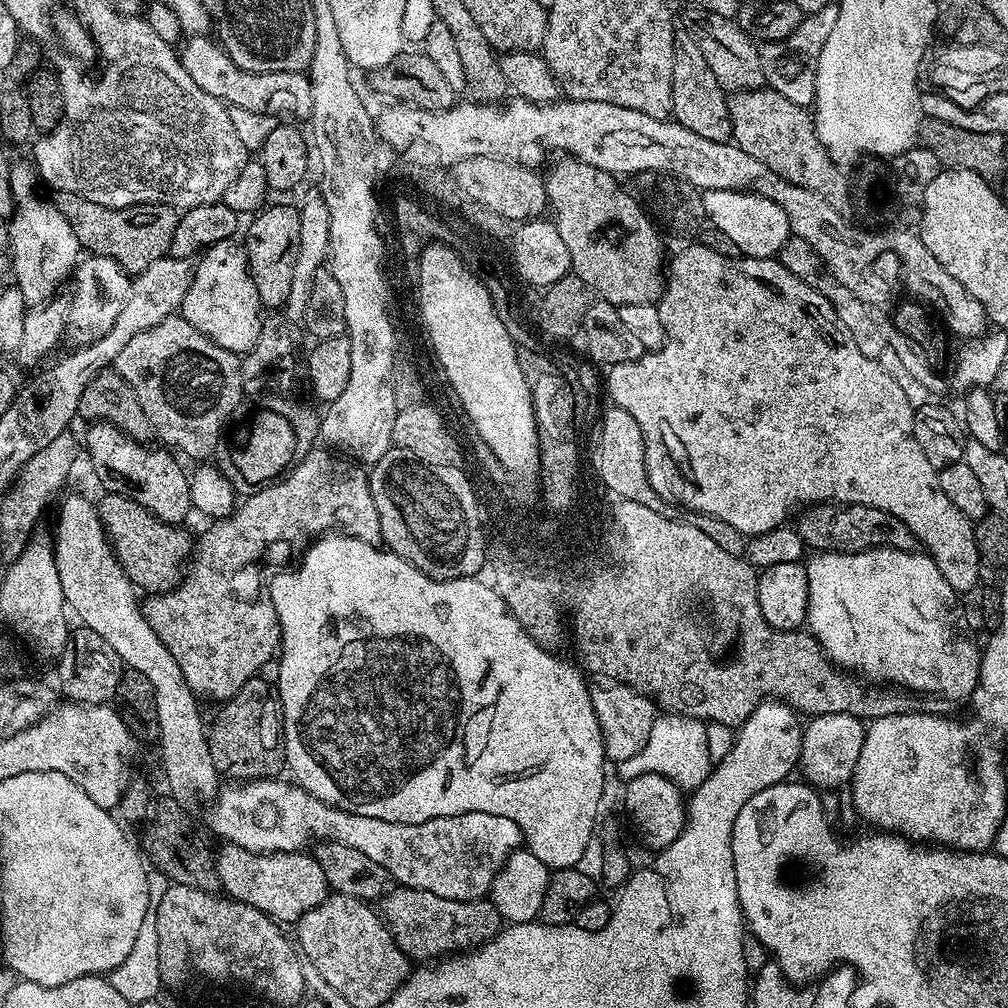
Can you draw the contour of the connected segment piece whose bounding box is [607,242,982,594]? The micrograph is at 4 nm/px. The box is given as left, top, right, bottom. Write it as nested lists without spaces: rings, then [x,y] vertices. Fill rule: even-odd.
[[[696,242],[696,244],[692,244],[692,245],[690,245],[690,246],[689,246],[689,248],[684,248],[684,249],[682,249],[682,250],[681,250],[681,252],[680,252],[680,253],[678,253],[678,254],[677,254],[677,256],[676,256],[676,257],[674,257],[674,258],[673,258],[673,260],[672,260],[672,265],[670,265],[670,263],[669,263],[669,264],[668,264],[668,265],[667,265],[667,268],[666,268],[666,279],[665,279],[665,280],[664,280],[664,281],[663,281],[663,292],[662,292],[662,293],[661,293],[661,295],[660,295],[660,297],[659,297],[659,299],[658,299],[658,307],[659,307],[659,309],[660,309],[660,317],[661,317],[661,318],[662,318],[662,322],[663,322],[663,323],[664,323],[664,342],[663,342],[663,344],[661,344],[661,345],[660,345],[660,347],[659,347],[659,348],[657,348],[657,349],[655,349],[655,350],[648,350],[648,351],[645,351],[645,353],[644,353],[644,355],[643,355],[643,356],[640,356],[640,357],[638,357],[638,359],[637,359],[637,360],[636,360],[636,361],[634,361],[634,362],[622,362],[622,363],[621,363],[621,364],[614,364],[614,365],[611,365],[611,367],[609,367],[609,368],[608,368],[608,369],[607,369],[607,372],[608,372],[608,392],[609,392],[609,394],[610,394],[610,395],[612,395],[612,400],[611,400],[611,403],[612,403],[612,404],[613,404],[613,405],[615,405],[615,407],[618,407],[618,408],[621,408],[621,409],[622,409],[622,410],[626,410],[626,411],[627,411],[627,412],[629,412],[629,414],[630,414],[630,415],[632,415],[632,417],[633,417],[633,418],[634,418],[634,422],[638,422],[638,426],[639,426],[639,427],[640,427],[640,429],[641,429],[641,430],[642,430],[642,434],[643,434],[643,435],[644,435],[644,465],[645,465],[645,466],[646,466],[646,470],[647,470],[647,471],[648,471],[648,484],[649,484],[649,486],[650,486],[650,487],[651,487],[651,488],[653,488],[653,490],[655,490],[655,492],[657,492],[657,494],[659,494],[659,495],[660,495],[660,496],[661,496],[661,497],[664,497],[664,496],[673,496],[673,498],[674,498],[674,499],[676,499],[676,500],[681,500],[681,502],[682,502],[682,503],[684,503],[684,504],[685,504],[685,506],[686,506],[686,507],[688,507],[688,508],[693,508],[693,510],[694,510],[694,511],[693,511],[693,513],[696,513],[696,514],[699,514],[699,515],[701,515],[701,516],[713,516],[713,517],[714,517],[714,518],[718,518],[718,519],[719,519],[719,520],[721,520],[721,521],[722,521],[722,522],[726,522],[726,526],[734,526],[734,530],[738,530],[738,531],[739,531],[739,532],[740,532],[740,533],[742,533],[742,535],[743,535],[743,536],[745,536],[745,538],[751,538],[751,537],[754,537],[754,536],[757,536],[757,535],[758,535],[758,534],[766,534],[766,530],[770,530],[770,529],[771,529],[771,528],[779,528],[779,527],[781,527],[781,525],[783,525],[783,524],[784,524],[784,523],[785,523],[785,521],[787,521],[787,520],[784,520],[784,519],[786,519],[786,518],[787,518],[787,516],[788,516],[788,515],[790,515],[790,514],[791,514],[791,512],[792,512],[792,508],[796,508],[796,507],[797,507],[797,508],[796,508],[796,509],[799,509],[799,508],[800,508],[800,507],[801,507],[801,506],[808,506],[808,505],[811,505],[811,504],[812,504],[812,503],[813,503],[813,502],[835,502],[835,503],[837,503],[837,504],[839,504],[839,505],[842,505],[842,504],[865,504],[865,505],[866,505],[866,506],[874,506],[874,507],[875,507],[875,508],[881,508],[881,509],[882,509],[882,510],[886,510],[886,511],[887,511],[887,512],[888,512],[888,513],[890,513],[890,515],[891,515],[891,516],[893,516],[893,517],[894,517],[894,518],[898,518],[898,519],[899,519],[899,520],[901,520],[901,521],[902,521],[902,522],[906,522],[906,526],[910,526],[910,530],[911,530],[911,531],[912,531],[912,533],[914,533],[914,535],[916,535],[916,538],[917,538],[917,541],[919,541],[919,543],[920,543],[920,544],[921,544],[921,545],[922,545],[922,548],[923,548],[923,551],[925,551],[925,552],[927,552],[927,553],[928,553],[928,555],[929,555],[929,556],[931,556],[931,558],[932,558],[932,561],[933,561],[933,562],[935,562],[935,563],[936,563],[936,565],[937,565],[937,566],[938,566],[938,570],[942,570],[942,574],[943,574],[943,575],[944,575],[944,577],[945,577],[945,578],[946,578],[946,582],[950,582],[950,586],[951,586],[951,587],[952,587],[952,588],[953,588],[953,589],[954,589],[954,591],[956,591],[956,593],[958,593],[958,594],[965,594],[965,593],[964,593],[964,592],[968,592],[968,591],[970,591],[970,590],[971,590],[971,588],[972,588],[972,587],[974,587],[974,586],[975,586],[975,584],[976,584],[976,583],[978,583],[978,582],[979,582],[979,580],[980,580],[980,568],[981,568],[981,569],[982,569],[982,561],[981,561],[981,559],[980,559],[980,555],[979,555],[979,554],[978,554],[978,542],[977,542],[977,541],[976,541],[976,529],[975,529],[975,527],[974,527],[974,524],[973,524],[973,521],[970,521],[970,520],[968,520],[968,519],[967,519],[967,518],[966,518],[966,514],[962,514],[962,510],[958,510],[958,506],[954,506],[954,502],[950,502],[950,498],[946,498],[946,494],[942,494],[942,486],[941,486],[941,485],[940,485],[940,474],[939,474],[939,471],[938,471],[938,470],[937,470],[937,469],[936,469],[936,468],[935,468],[935,467],[934,467],[934,466],[930,466],[930,462],[929,462],[929,461],[928,461],[928,460],[927,460],[927,458],[926,458],[926,454],[922,454],[922,446],[918,446],[918,438],[914,438],[914,409],[913,409],[913,408],[912,408],[912,407],[911,407],[911,406],[910,406],[910,398],[906,398],[906,393],[905,393],[905,392],[903,392],[903,391],[902,391],[902,386],[898,386],[898,382],[894,382],[894,378],[890,378],[890,374],[889,374],[889,373],[888,373],[888,371],[887,371],[887,370],[886,370],[886,369],[885,369],[885,368],[883,368],[883,366],[882,366],[882,365],[881,365],[881,364],[880,364],[880,362],[879,362],[879,359],[876,359],[876,358],[873,358],[873,357],[870,357],[870,356],[867,356],[867,355],[866,355],[866,354],[862,354],[862,350],[858,350],[858,346],[854,346],[854,338],[850,338],[850,330],[846,330],[846,326],[842,326],[842,322],[841,322],[841,321],[840,321],[840,319],[839,319],[839,318],[838,318],[838,314],[834,314],[834,310],[833,310],[833,309],[832,309],[832,307],[831,307],[831,306],[830,306],[830,302],[829,302],[829,301],[828,301],[828,299],[827,299],[827,298],[825,298],[825,297],[824,297],[824,295],[823,295],[823,294],[821,294],[821,293],[820,293],[820,292],[815,292],[815,290],[814,290],[814,289],[813,289],[813,288],[812,288],[812,287],[810,287],[810,286],[809,286],[809,285],[808,285],[808,283],[806,283],[806,281],[804,281],[804,280],[803,280],[803,279],[802,279],[802,278],[798,278],[798,277],[797,277],[797,276],[795,276],[795,275],[794,275],[794,273],[793,273],[793,272],[791,272],[791,271],[790,271],[790,270],[786,270],[786,266],[782,266],[782,265],[781,265],[781,264],[780,264],[780,262],[779,262],[779,259],[776,259],[776,258],[769,258],[769,257],[766,257],[766,256],[764,256],[764,257],[750,257],[750,256],[745,256],[745,255],[738,255],[738,256],[736,256],[736,257],[723,257],[723,256],[722,256],[722,254],[718,254],[718,252],[717,252],[717,251],[715,251],[715,250],[712,250],[712,249],[708,249],[708,248],[707,248],[707,246],[706,246],[706,245],[705,245],[705,244],[704,244],[704,243],[702,243],[702,242]],[[663,448],[664,448],[664,456],[665,456],[665,458],[666,458],[666,459],[668,459],[668,460],[669,460],[669,462],[670,462],[670,463],[672,463],[672,464],[673,464],[673,466],[674,466],[674,467],[676,467],[676,468],[677,468],[677,470],[678,470],[678,471],[680,471],[680,472],[681,472],[681,474],[682,474],[682,475],[684,475],[684,476],[685,476],[685,478],[686,478],[686,479],[688,479],[688,480],[684,480],[684,481],[682,481],[682,482],[681,482],[681,484],[664,484],[664,456],[663,456],[663,454],[662,454],[662,453],[660,453],[660,451],[662,451],[662,450],[663,450]]]

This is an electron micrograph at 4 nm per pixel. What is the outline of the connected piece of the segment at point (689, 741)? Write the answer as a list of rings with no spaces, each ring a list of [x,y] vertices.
[[[676,713],[659,715],[651,726],[649,741],[633,757],[617,763],[616,768],[623,777],[622,780],[627,782],[644,773],[658,773],[674,781],[681,789],[697,788],[705,781],[714,766],[707,745],[707,728],[707,723],[696,717]]]

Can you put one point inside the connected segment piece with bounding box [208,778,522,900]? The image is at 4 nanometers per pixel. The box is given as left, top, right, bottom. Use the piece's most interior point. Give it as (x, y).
(458, 856)

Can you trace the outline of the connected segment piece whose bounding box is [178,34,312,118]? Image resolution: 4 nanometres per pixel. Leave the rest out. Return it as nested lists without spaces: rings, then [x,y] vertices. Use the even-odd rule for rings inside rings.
[[[208,34],[189,35],[179,45],[178,55],[186,74],[194,78],[199,88],[206,90],[206,94],[221,100],[228,108],[242,106],[242,110],[254,110],[254,114],[277,118],[296,118],[292,116],[308,118],[312,115],[310,82],[304,72],[242,70],[225,54],[219,43]]]

